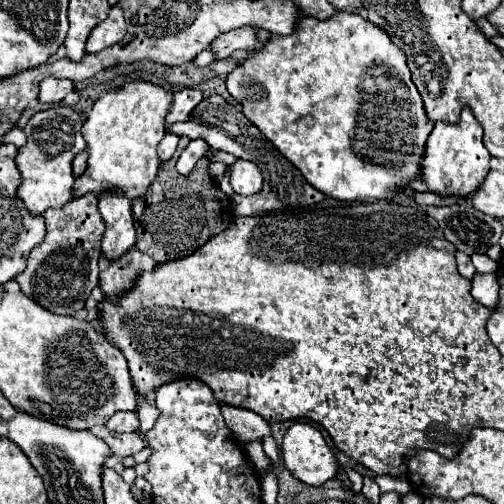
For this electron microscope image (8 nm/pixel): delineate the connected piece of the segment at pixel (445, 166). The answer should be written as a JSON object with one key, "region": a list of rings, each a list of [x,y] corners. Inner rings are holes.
{"region":[[[464,107],[458,123],[436,123],[434,131],[428,137],[422,161],[422,179],[426,181],[428,189],[440,195],[460,197],[466,197],[476,191],[476,187],[480,187],[480,183],[484,181],[484,175],[488,175],[492,159],[492,155],[488,155],[488,149],[484,147],[482,137],[484,131],[472,115],[470,107]]]}

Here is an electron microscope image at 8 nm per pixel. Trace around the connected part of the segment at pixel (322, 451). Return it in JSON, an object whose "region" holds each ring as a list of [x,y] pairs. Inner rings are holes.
{"region":[[[294,423],[286,431],[282,459],[296,479],[312,487],[320,487],[328,479],[334,479],[340,469],[324,435],[308,423]]]}

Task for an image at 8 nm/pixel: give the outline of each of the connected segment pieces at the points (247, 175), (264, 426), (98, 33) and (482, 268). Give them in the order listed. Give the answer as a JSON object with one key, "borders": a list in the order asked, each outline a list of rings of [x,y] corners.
{"borders":[[[[238,159],[230,171],[230,185],[238,195],[256,195],[262,191],[264,177],[260,167],[252,161]]],[[[222,405],[222,415],[226,419],[226,425],[234,431],[234,435],[242,443],[262,441],[264,437],[272,435],[272,429],[270,429],[268,421],[264,421],[260,415],[248,411],[248,409],[232,407],[232,405]]],[[[114,5],[108,13],[108,19],[102,21],[96,29],[92,29],[86,51],[88,53],[98,53],[114,43],[118,43],[126,35],[126,23],[124,23],[124,13],[118,5]]],[[[472,255],[472,263],[478,273],[494,273],[498,267],[498,263],[488,255]]]]}

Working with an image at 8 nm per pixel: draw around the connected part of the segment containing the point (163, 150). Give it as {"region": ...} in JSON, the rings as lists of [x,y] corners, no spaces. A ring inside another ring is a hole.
{"region":[[[166,133],[164,139],[158,145],[158,157],[160,157],[160,161],[172,159],[172,155],[176,153],[176,145],[178,145],[178,137],[172,135],[172,133]]]}

